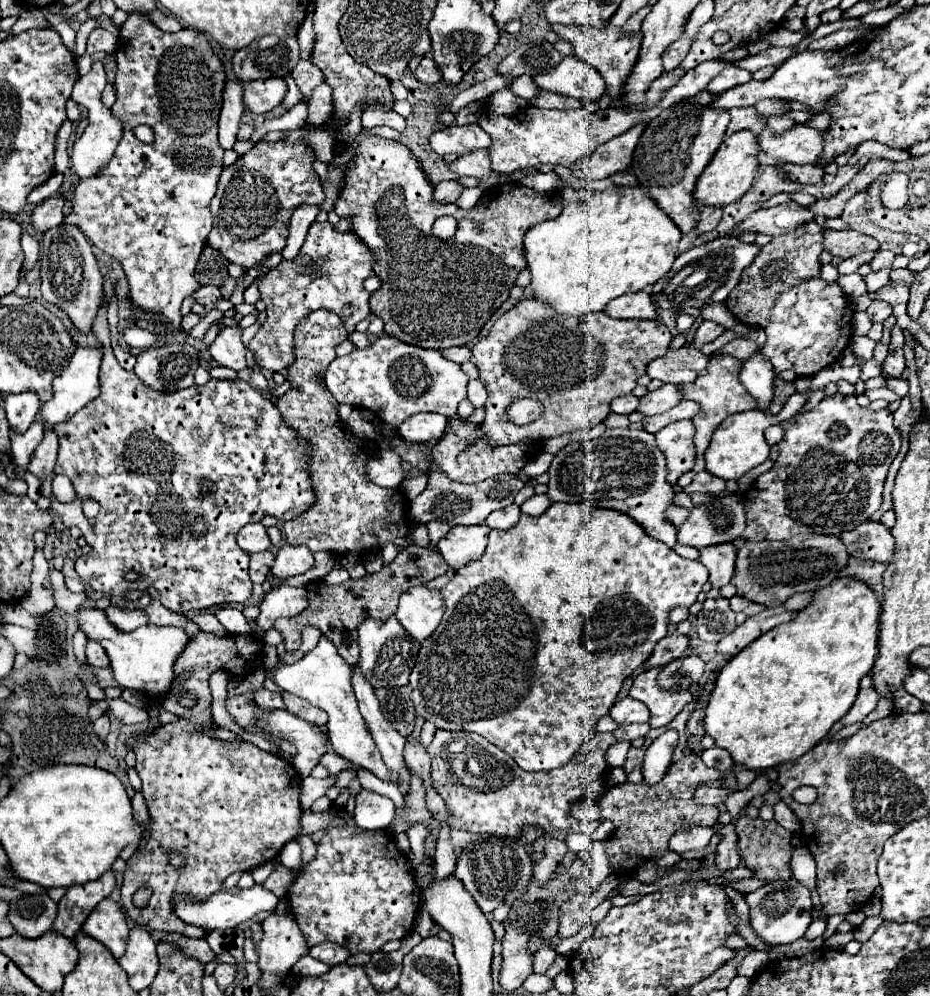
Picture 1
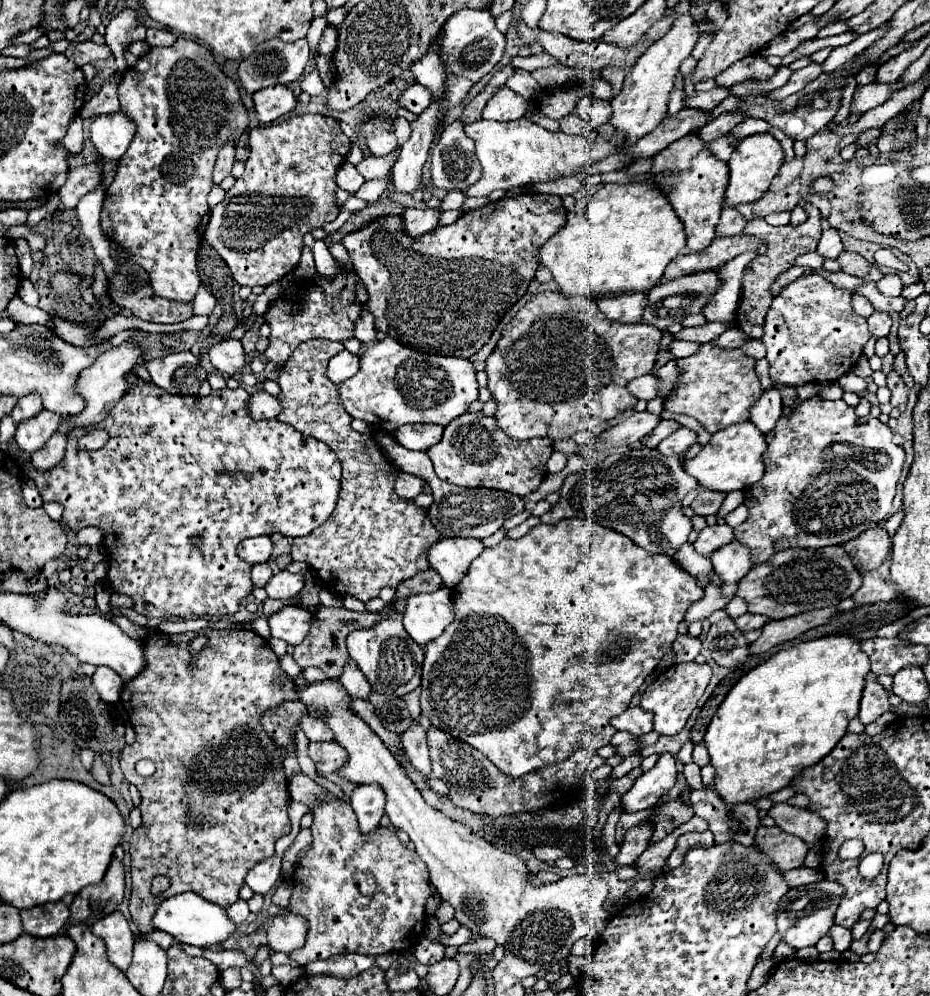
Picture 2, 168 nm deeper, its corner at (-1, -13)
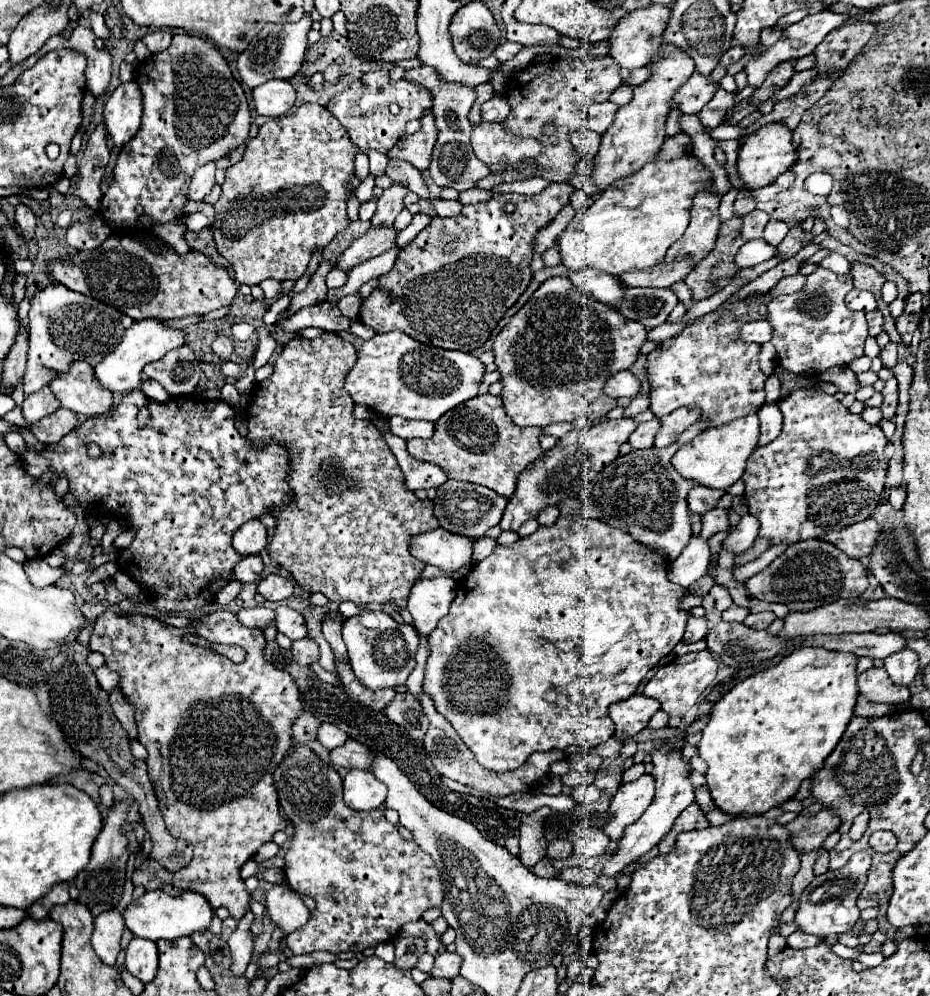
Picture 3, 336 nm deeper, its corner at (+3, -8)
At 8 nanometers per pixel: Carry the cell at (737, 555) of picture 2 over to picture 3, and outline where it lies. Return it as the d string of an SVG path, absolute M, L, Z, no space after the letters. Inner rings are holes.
M742 515L738 525L726 535L722 545L730 553L734 553L734 557L740 557L746 549L752 547L756 535L758 535L758 519L752 515Z

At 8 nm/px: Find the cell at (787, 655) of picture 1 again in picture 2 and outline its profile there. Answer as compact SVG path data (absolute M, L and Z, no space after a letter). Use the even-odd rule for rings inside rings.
M826 636L782 650L744 674L716 710L704 736L710 764L716 770L716 794L730 806L756 802L790 786L792 778L804 768L818 764L846 734L850 720L858 716L864 676L868 672L870 660L860 652L856 640L850 636Z

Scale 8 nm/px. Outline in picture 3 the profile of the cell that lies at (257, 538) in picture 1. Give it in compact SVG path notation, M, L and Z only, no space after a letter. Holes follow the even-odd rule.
M254 519L244 523L232 537L232 545L240 555L258 555L260 551L266 549L268 545L268 535L266 527Z

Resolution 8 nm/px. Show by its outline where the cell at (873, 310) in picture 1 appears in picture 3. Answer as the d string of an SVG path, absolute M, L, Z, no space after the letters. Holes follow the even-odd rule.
M878 309L866 313L866 321L868 321L868 327L870 327L870 335L876 337L878 333L882 333L882 325L884 325L884 319L882 319L882 313Z

